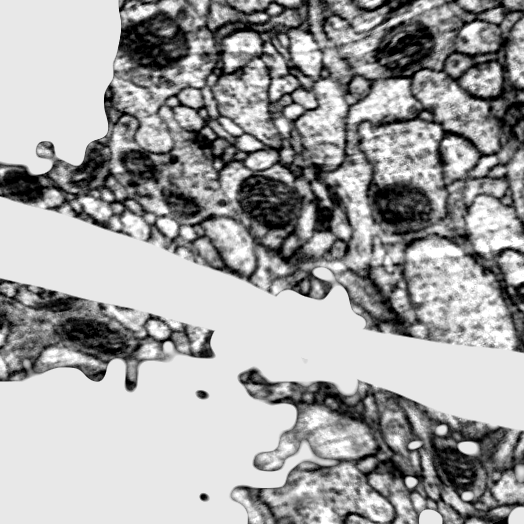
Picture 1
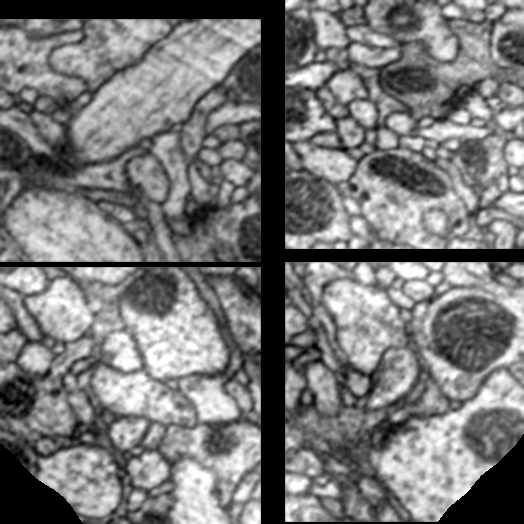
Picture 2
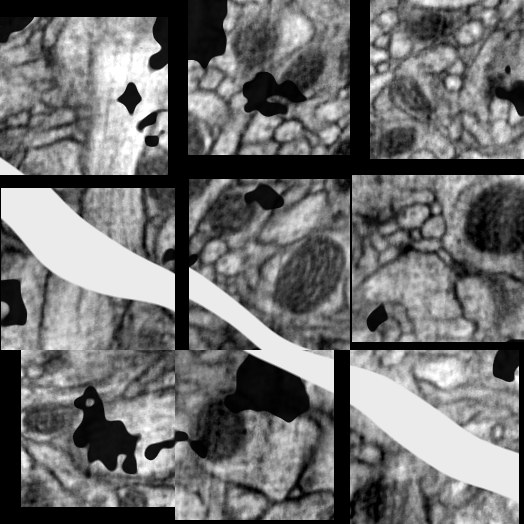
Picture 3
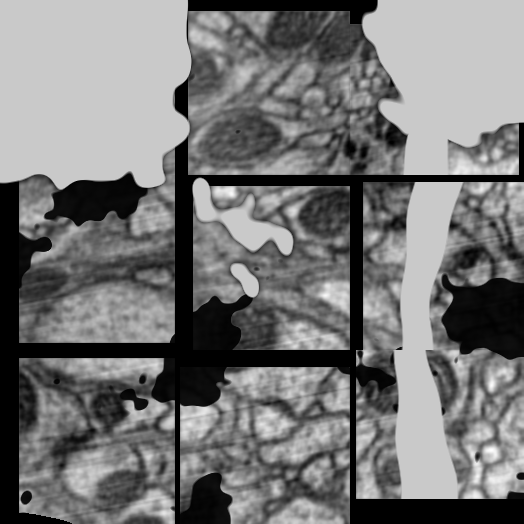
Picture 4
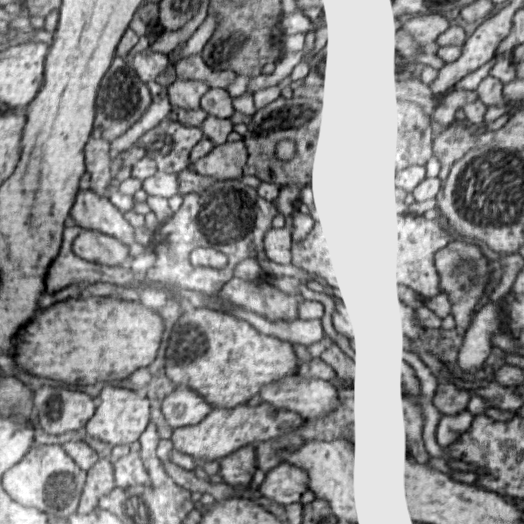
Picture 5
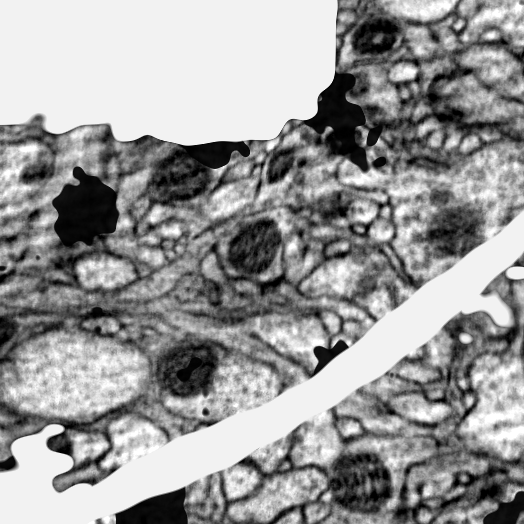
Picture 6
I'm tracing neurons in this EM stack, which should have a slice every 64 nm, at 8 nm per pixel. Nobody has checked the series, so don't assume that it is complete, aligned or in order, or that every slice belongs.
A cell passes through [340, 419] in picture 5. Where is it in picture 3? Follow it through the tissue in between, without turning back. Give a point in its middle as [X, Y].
[392, 504]

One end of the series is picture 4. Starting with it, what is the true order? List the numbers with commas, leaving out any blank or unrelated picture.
4, 6, 1, 3, 2, 5

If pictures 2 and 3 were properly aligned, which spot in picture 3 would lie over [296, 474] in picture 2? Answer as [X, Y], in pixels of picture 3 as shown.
[451, 487]

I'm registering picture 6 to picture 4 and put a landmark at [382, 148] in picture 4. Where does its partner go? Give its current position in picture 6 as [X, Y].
[323, 156]

